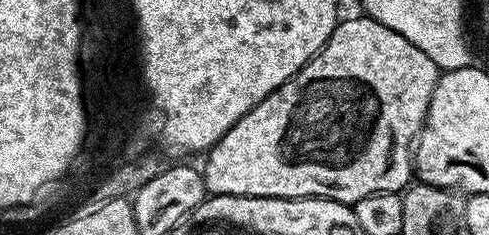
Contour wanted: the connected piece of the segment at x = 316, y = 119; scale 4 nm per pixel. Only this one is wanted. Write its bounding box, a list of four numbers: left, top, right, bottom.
[202,19,441,205]

